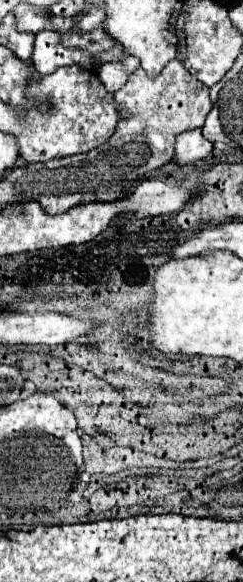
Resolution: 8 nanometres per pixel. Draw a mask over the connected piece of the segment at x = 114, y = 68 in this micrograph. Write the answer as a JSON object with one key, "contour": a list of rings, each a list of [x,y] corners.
{"contour":[[[127,55],[127,57],[121,59],[121,61],[101,65],[99,71],[97,71],[97,75],[99,75],[99,79],[103,81],[105,89],[107,89],[109,93],[115,93],[117,89],[121,89],[121,87],[127,83],[127,77],[129,77],[137,67],[139,67],[137,57]]]}

